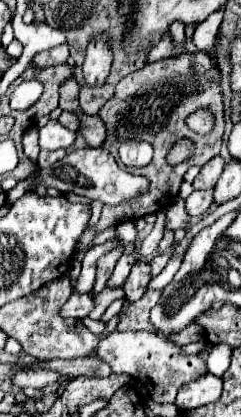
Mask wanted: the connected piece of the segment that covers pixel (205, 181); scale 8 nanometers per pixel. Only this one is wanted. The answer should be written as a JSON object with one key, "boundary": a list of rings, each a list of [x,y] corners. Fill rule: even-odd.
{"boundary":[[[213,157],[209,163],[203,165],[201,173],[193,181],[193,187],[195,189],[213,189],[217,179],[219,179],[219,175],[221,175],[221,171],[223,171],[223,167],[225,167],[223,159],[221,157]]]}

